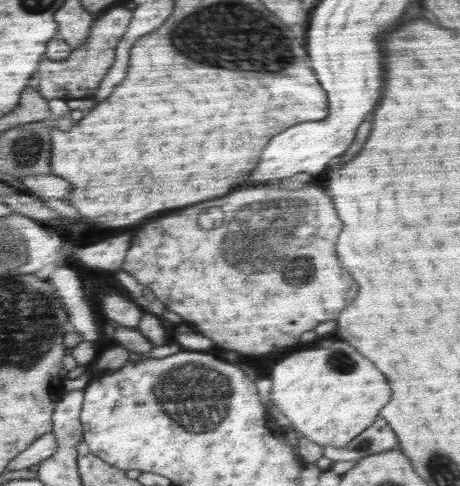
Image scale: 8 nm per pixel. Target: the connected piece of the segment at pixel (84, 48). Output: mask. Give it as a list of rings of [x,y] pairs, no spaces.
[[[119,2],[96,19],[90,28],[88,40],[82,46],[74,48],[70,56],[64,60],[42,60],[38,66],[38,76],[40,76],[38,92],[48,100],[58,98],[58,100],[65,100],[69,103],[96,94],[102,78],[105,78],[116,60],[116,46],[126,34],[132,17],[133,10],[126,8],[124,2]]]

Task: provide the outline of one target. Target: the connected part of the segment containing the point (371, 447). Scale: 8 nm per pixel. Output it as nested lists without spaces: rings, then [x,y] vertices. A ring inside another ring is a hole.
[[[378,418],[364,432],[353,438],[346,446],[322,446],[323,456],[333,462],[356,460],[386,452],[386,450],[399,449],[398,437],[388,428],[388,424]]]

